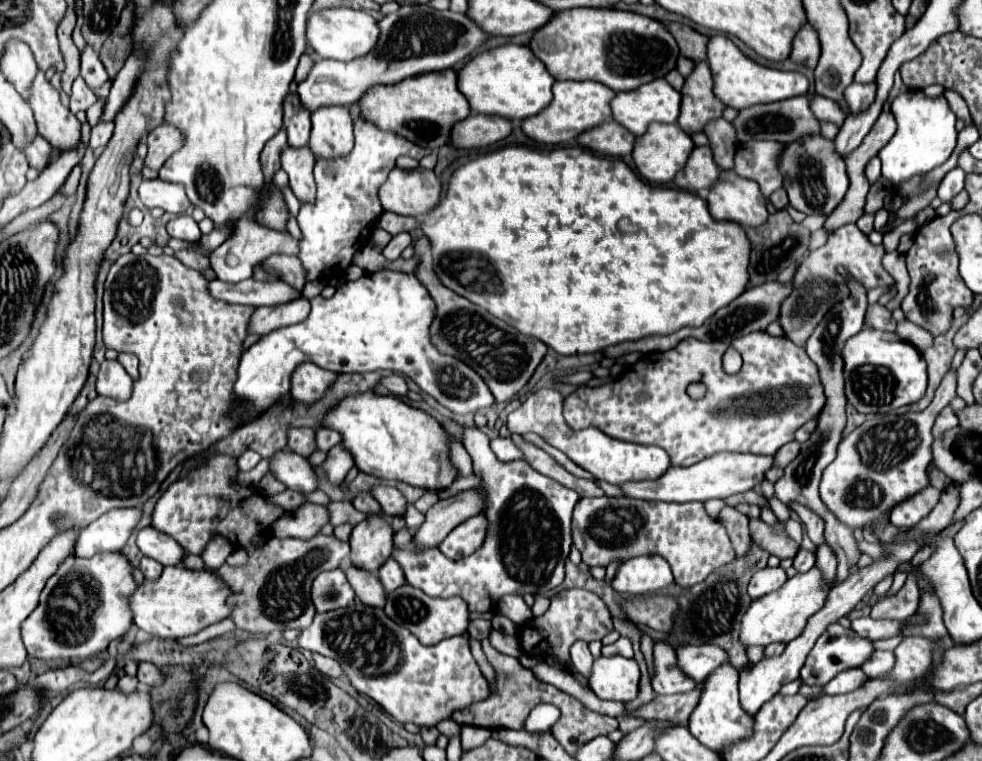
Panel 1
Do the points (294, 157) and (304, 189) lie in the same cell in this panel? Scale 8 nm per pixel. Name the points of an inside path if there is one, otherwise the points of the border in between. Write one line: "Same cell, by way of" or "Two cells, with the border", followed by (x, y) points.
Same cell, by way of (296, 170)

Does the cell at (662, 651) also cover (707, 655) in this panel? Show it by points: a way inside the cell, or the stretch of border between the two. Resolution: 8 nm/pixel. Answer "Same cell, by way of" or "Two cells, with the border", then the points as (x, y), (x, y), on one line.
Two cells, with the border (676, 648), (677, 664), (679, 665), (679, 668), (687, 676), (689, 676), (690, 679), (693, 679), (698, 685)

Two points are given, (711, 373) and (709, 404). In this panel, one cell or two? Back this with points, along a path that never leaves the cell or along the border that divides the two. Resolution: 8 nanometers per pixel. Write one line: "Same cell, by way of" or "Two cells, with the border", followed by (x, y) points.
Same cell, by way of (717, 390)

